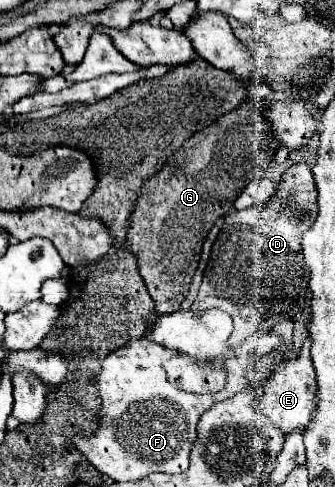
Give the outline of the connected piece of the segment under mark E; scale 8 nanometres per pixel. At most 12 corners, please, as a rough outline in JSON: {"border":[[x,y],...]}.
{"border":[[309,345],[267,381],[257,409],[289,435],[317,411]]}

